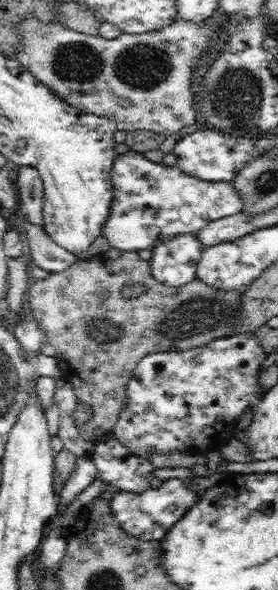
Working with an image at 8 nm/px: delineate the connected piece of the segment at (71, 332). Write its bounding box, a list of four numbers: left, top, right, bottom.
[29,252,243,444]

